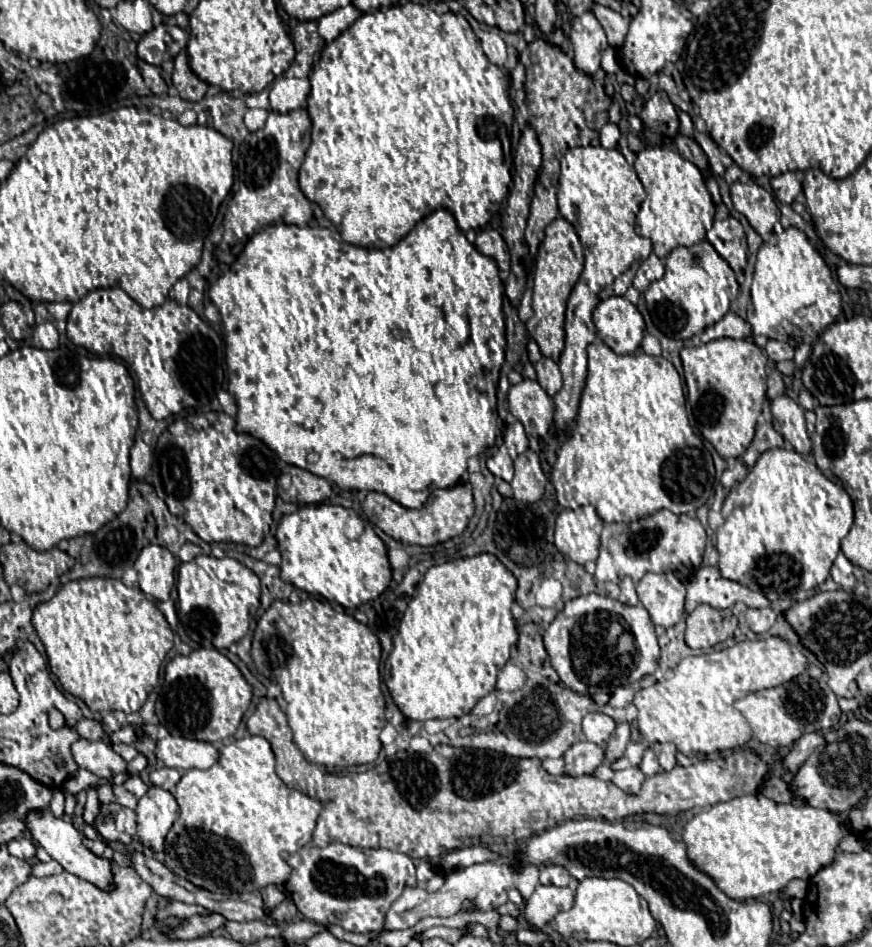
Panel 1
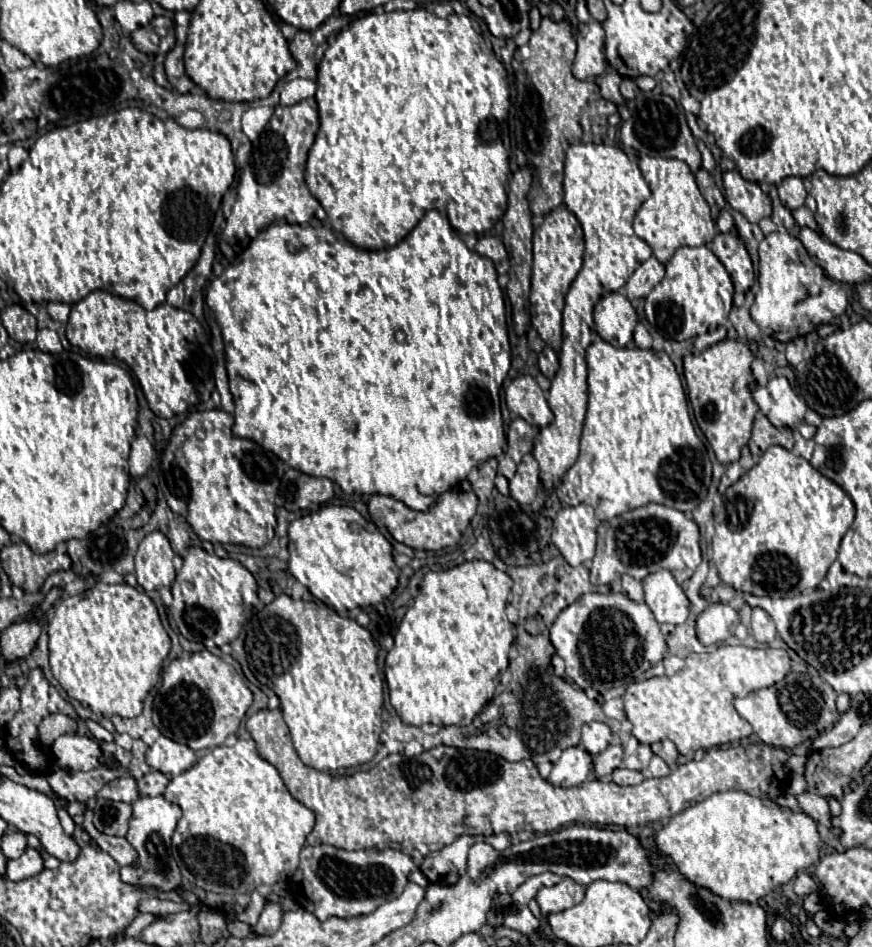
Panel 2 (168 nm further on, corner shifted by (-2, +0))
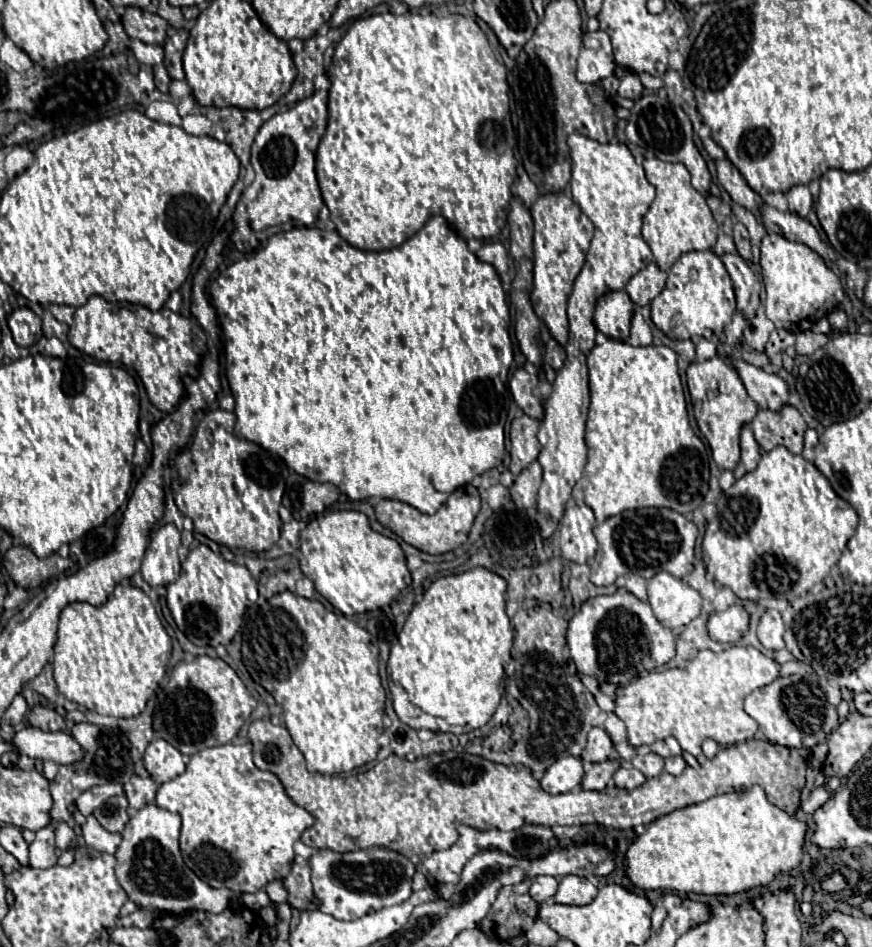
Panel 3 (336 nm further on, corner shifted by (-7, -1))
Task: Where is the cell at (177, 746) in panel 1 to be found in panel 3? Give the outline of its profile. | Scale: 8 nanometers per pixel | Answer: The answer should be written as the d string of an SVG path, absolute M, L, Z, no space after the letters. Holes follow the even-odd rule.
M156 739L150 741L144 751L144 767L152 777L174 779L176 775L182 775L186 761L184 755L170 743L166 743L164 739Z

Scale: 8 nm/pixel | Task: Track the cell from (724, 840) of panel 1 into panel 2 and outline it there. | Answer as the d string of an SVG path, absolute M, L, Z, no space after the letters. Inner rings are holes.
M729 790L717 792L707 800L683 810L673 816L667 826L657 834L657 848L671 856L677 870L697 886L709 888L717 896L725 900L739 902L757 902L767 896L775 886L787 884L801 870L819 862L823 840L817 830L817 822L805 812L793 812L789 808L779 806L773 800L755 798L745 792Z

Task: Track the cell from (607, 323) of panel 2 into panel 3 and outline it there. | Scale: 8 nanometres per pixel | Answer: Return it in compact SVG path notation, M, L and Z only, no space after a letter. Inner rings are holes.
M610 291L596 301L594 309L594 325L608 337L626 341L630 335L630 319L634 313L634 305L626 291Z

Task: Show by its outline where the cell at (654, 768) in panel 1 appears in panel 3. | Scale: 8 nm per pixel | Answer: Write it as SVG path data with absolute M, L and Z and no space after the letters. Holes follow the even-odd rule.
M678 755L678 757L668 757L664 769L672 775L680 775L684 771L684 767L686 767L686 761L682 759L682 755Z

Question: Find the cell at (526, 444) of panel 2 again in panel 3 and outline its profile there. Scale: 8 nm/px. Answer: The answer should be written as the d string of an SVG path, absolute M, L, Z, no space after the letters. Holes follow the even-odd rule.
M522 415L522 417L516 417L512 421L510 455L512 455L514 463L518 463L522 469L528 467L542 451L542 445L536 439L536 433L538 433L538 421L536 419Z

